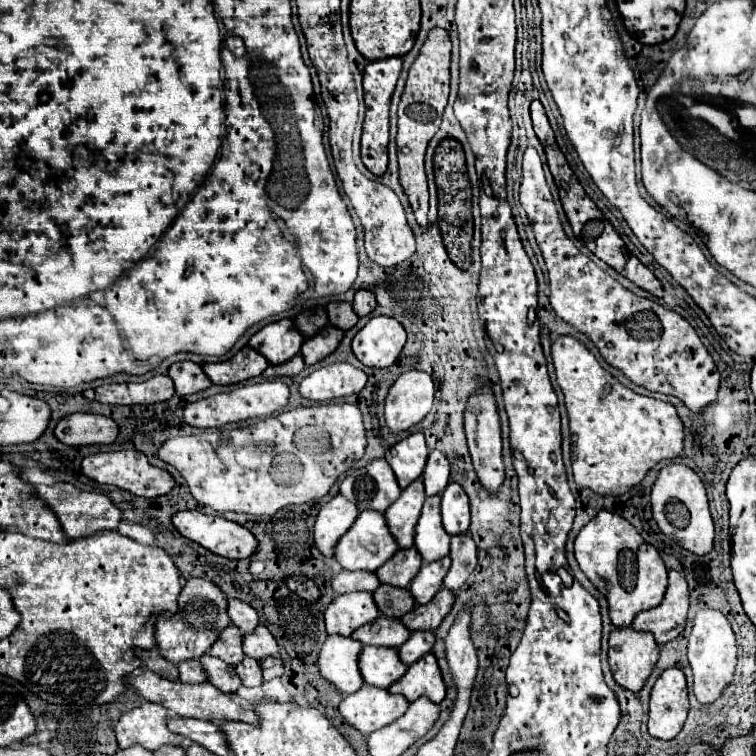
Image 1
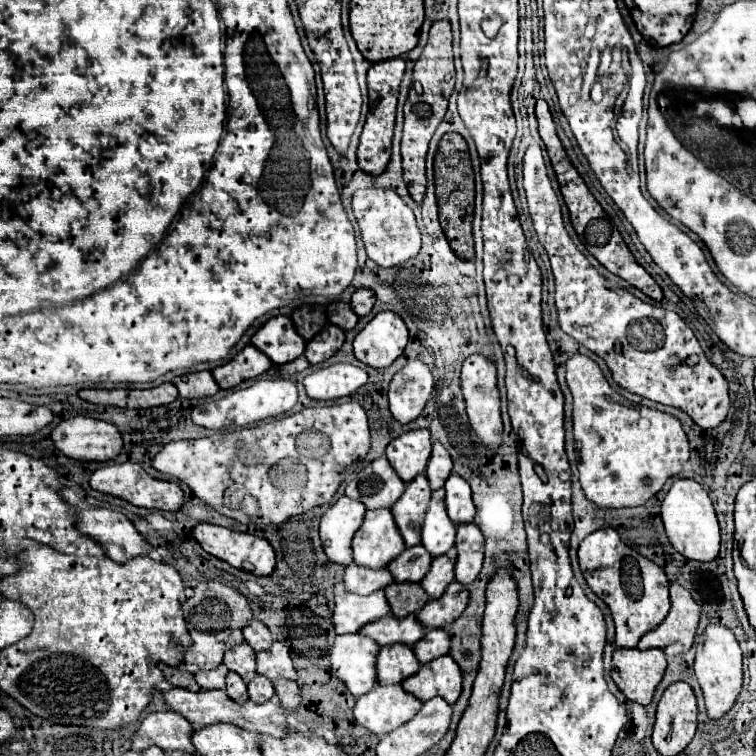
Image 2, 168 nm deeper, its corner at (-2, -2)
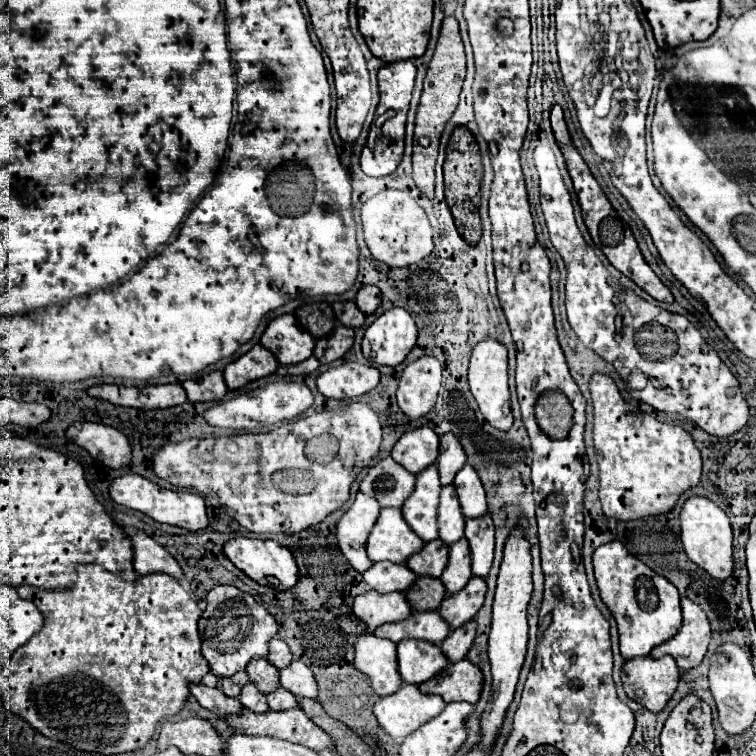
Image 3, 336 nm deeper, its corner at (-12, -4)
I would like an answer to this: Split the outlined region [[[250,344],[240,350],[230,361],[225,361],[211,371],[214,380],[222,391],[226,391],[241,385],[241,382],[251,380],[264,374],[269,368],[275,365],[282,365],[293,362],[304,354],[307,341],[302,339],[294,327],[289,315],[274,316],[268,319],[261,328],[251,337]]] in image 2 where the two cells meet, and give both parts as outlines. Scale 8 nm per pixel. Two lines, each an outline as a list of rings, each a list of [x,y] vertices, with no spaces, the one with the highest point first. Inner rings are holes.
[[[289,315],[268,319],[251,338],[251,344],[278,366],[303,355],[307,344],[296,331]]]
[[[250,343],[232,360],[225,361],[221,366],[214,368],[211,373],[218,387],[226,391],[241,385],[241,382],[264,374],[272,365],[270,357]]]

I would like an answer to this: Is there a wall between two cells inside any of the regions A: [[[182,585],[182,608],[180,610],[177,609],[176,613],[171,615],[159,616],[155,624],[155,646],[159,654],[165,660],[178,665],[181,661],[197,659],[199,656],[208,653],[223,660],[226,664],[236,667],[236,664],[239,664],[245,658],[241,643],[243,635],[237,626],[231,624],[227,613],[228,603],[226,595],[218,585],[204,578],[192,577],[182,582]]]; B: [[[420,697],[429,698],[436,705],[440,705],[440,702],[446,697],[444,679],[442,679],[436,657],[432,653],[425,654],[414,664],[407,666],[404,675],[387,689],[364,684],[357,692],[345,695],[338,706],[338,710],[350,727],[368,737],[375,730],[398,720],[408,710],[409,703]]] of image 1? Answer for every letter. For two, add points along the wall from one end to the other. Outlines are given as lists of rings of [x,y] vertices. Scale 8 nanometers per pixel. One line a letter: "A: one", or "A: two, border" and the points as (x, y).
A: two, border (230, 622), (216, 637), (207, 652)
B: two, border (386, 689), (391, 693), (402, 695), (409, 702)

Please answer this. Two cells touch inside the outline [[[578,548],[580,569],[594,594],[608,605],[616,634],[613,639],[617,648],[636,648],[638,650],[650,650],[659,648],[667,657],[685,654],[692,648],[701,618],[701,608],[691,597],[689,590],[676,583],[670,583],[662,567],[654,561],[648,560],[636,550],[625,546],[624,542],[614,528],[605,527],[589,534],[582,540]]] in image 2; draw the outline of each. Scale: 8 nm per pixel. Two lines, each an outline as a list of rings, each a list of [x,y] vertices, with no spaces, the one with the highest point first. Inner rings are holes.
[[[605,527],[589,534],[578,548],[580,569],[594,594],[608,605],[616,634],[617,648],[636,648],[644,634],[663,622],[670,611],[670,581],[662,567],[636,550],[625,546],[614,528]]]
[[[671,583],[668,616],[657,628],[644,634],[638,643],[638,650],[659,648],[667,657],[672,657],[685,654],[692,648],[701,618],[701,608],[691,595],[683,586]]]

